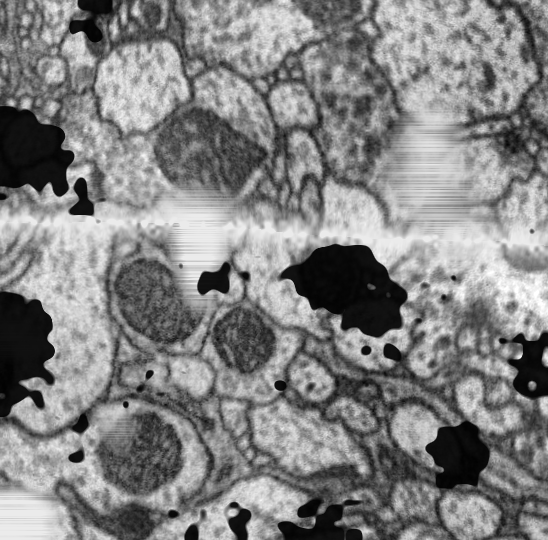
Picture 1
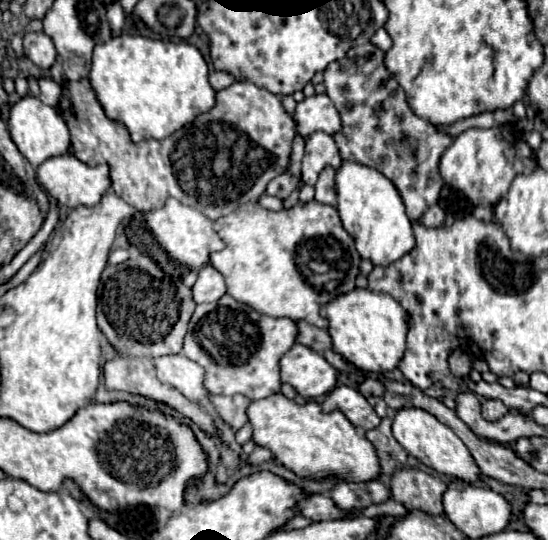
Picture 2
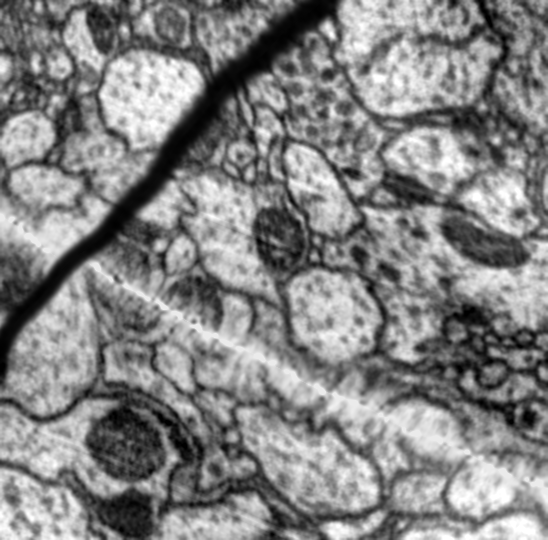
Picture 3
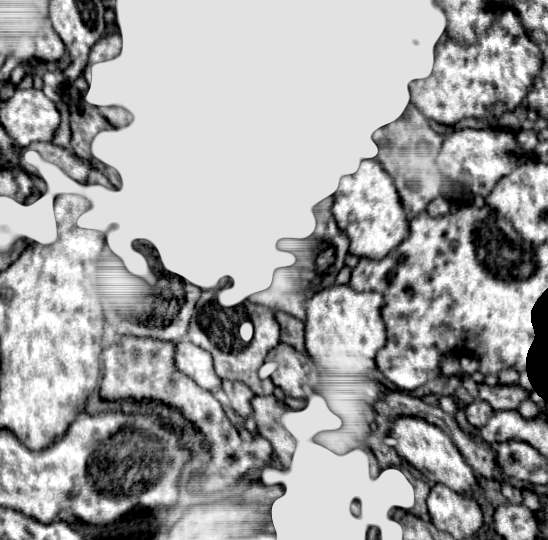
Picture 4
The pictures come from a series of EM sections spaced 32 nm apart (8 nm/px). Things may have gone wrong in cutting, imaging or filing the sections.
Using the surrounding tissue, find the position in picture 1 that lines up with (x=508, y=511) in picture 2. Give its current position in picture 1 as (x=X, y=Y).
(x=497, y=518)

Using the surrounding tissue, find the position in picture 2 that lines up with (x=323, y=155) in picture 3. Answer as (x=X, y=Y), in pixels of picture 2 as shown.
(x=380, y=173)

